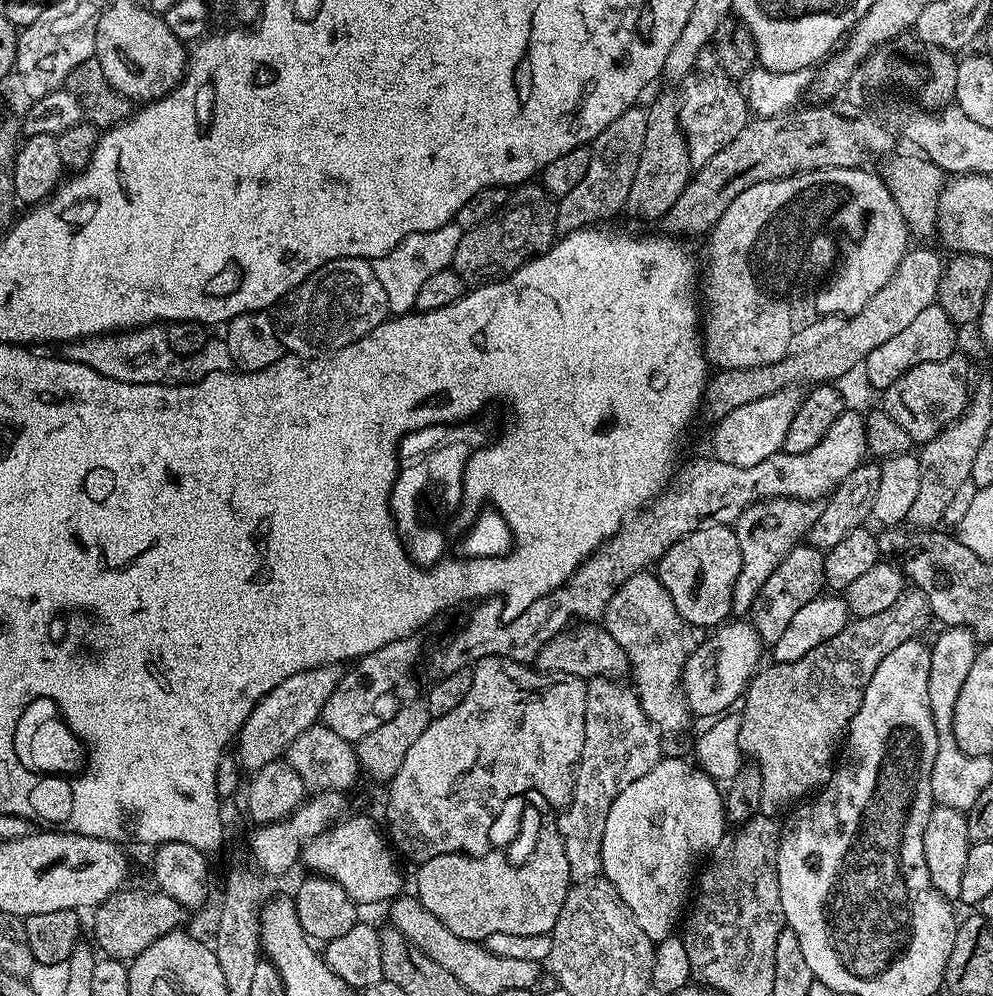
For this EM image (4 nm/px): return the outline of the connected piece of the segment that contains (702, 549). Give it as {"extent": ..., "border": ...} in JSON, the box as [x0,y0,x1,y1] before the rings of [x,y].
{"extent":[654,524,742,630],"border":[[[715,524],[694,530],[686,538],[674,542],[670,550],[658,561],[654,574],[666,586],[670,598],[674,598],[674,606],[678,610],[681,621],[685,625],[693,624],[696,628],[712,630],[725,623],[733,615],[732,595],[734,582],[738,582],[738,574],[742,570],[742,550],[738,550],[738,538],[729,525]]]}

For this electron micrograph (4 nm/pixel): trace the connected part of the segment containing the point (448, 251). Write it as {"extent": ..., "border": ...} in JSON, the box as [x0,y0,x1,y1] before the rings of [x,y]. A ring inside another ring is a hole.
{"extent":[372,222,465,314],"border":[[[455,222],[442,226],[438,230],[415,232],[402,238],[402,242],[394,246],[394,250],[375,260],[372,269],[378,282],[382,282],[382,290],[386,290],[389,313],[403,314],[415,309],[418,290],[426,283],[426,278],[438,274],[438,270],[451,265],[454,250],[458,250],[458,242],[464,234],[465,229],[460,228]]]}

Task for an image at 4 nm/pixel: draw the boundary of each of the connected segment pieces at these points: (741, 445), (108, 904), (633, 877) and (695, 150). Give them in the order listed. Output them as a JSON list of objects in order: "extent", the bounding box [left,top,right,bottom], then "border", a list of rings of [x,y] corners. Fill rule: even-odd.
[{"extent":[711,386,801,466],"border":[[[793,386],[778,390],[774,394],[766,394],[766,398],[758,398],[756,402],[746,402],[746,406],[738,406],[738,410],[730,410],[730,414],[720,419],[712,432],[711,455],[730,466],[755,466],[757,462],[770,458],[770,454],[783,449],[786,430],[790,430],[790,422],[794,422],[794,414],[798,410],[801,399],[801,389]]]},{"extent":[92,886,186,962],"border":[[[125,886],[110,898],[106,898],[94,910],[92,932],[96,935],[94,944],[109,960],[131,962],[146,946],[158,942],[166,934],[177,931],[186,916],[186,910],[174,898],[155,887],[131,888]]]},{"extent":[600,758,725,942],"border":[[[661,758],[650,774],[642,774],[638,782],[630,782],[630,786],[626,786],[626,790],[614,798],[606,814],[606,830],[602,830],[600,871],[604,879],[614,886],[634,922],[638,922],[640,929],[653,942],[659,942],[677,931],[694,888],[694,877],[702,861],[714,851],[725,834],[724,792],[721,785],[695,763]]]},{"extent":[679,51,750,166],"border":[[[715,51],[700,52],[694,72],[682,81],[684,96],[679,97],[680,125],[686,138],[690,162],[693,166],[699,166],[710,162],[718,150],[730,146],[730,142],[742,134],[750,119],[750,109],[745,89],[725,74]]]}]

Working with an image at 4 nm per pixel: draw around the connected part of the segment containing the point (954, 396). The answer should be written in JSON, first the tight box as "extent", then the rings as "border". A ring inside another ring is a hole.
{"extent":[882,354,969,442],"border":[[[953,354],[938,362],[922,362],[922,366],[914,366],[910,370],[906,370],[906,374],[902,374],[902,378],[898,378],[898,382],[883,389],[884,404],[882,404],[882,408],[883,411],[890,414],[890,418],[894,418],[894,422],[898,422],[898,426],[902,426],[902,430],[906,430],[906,434],[910,434],[913,442],[923,442],[933,440],[943,428],[954,423],[964,413],[969,395],[968,364],[960,357],[960,354]]]}

